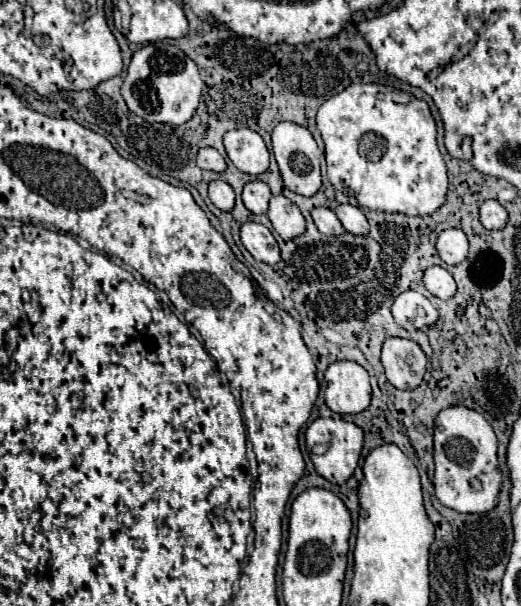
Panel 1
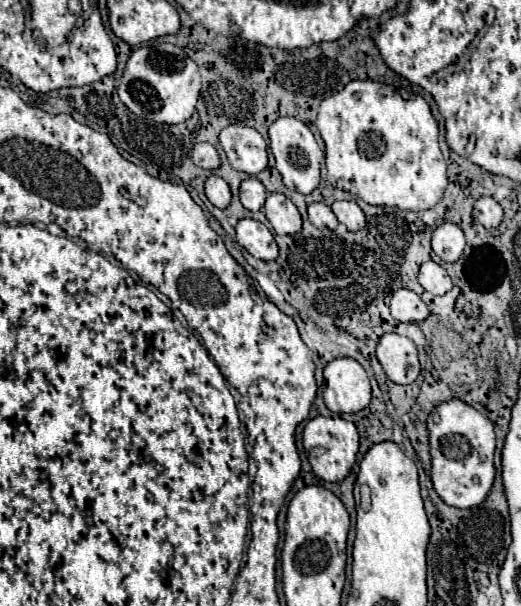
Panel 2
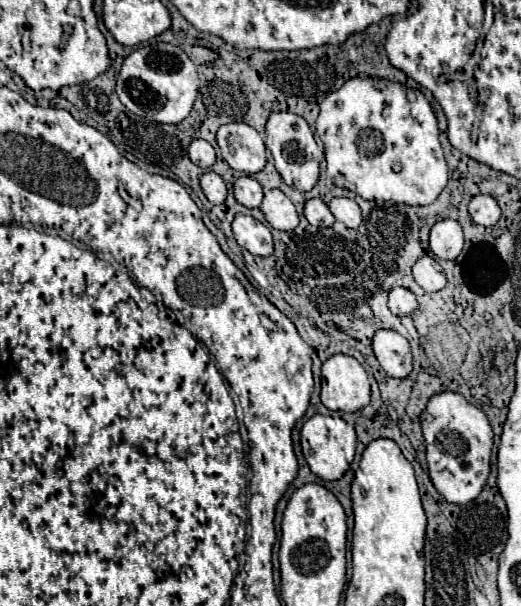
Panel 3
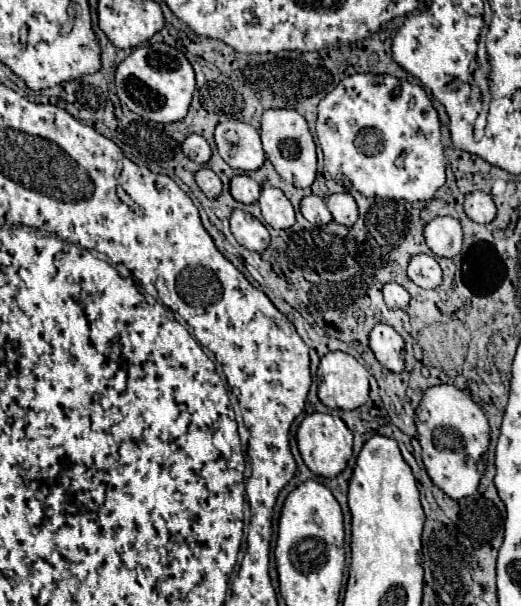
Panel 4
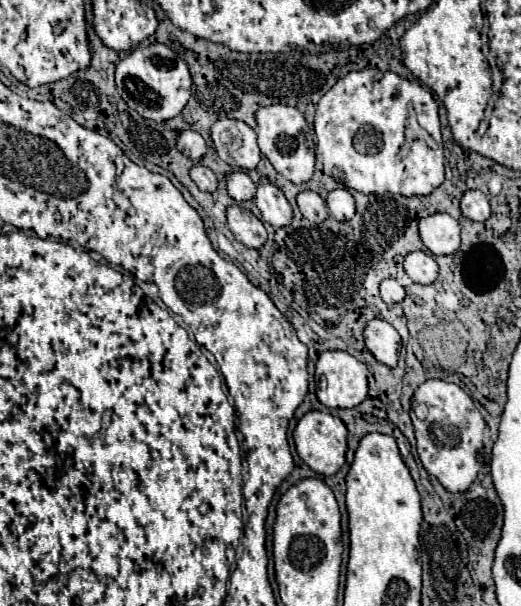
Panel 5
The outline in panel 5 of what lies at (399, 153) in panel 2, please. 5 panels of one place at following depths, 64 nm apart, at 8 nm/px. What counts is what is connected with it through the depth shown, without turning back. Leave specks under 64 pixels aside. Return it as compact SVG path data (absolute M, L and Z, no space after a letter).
M364 68L340 78L318 102L314 132L328 174L362 194L428 196L444 182L438 104L416 82Z

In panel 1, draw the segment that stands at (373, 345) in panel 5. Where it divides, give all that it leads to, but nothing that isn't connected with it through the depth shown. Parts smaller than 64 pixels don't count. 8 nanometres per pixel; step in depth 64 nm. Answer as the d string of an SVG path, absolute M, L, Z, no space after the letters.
M388 338L382 348L382 364L388 382L398 390L416 390L426 374L426 354L404 338Z

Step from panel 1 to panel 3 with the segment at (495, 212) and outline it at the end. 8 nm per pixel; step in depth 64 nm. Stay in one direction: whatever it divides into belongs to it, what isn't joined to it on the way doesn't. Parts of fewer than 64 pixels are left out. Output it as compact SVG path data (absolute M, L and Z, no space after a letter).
M482 194L472 198L472 204L468 206L468 210L470 210L472 220L480 226L486 226L486 228L494 226L502 216L500 206L496 204L496 200L492 196L482 196Z

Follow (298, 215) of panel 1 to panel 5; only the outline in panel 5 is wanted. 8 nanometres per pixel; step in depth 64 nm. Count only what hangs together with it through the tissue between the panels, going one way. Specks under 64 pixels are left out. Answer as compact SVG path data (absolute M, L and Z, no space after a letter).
M260 184L254 202L262 212L262 220L272 226L288 226L292 222L292 208L280 188L274 184Z

